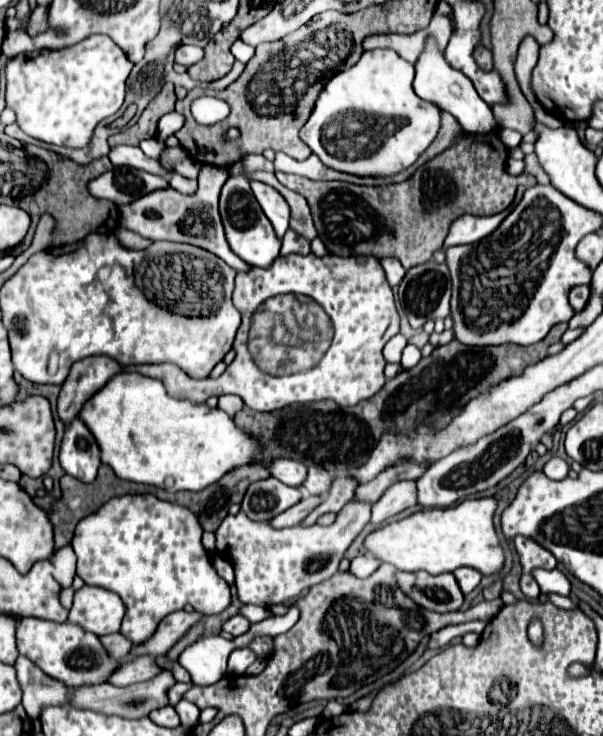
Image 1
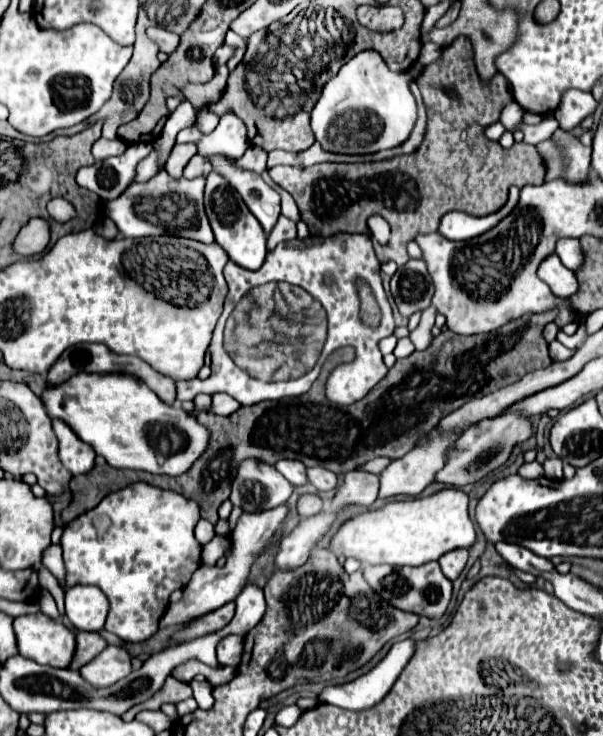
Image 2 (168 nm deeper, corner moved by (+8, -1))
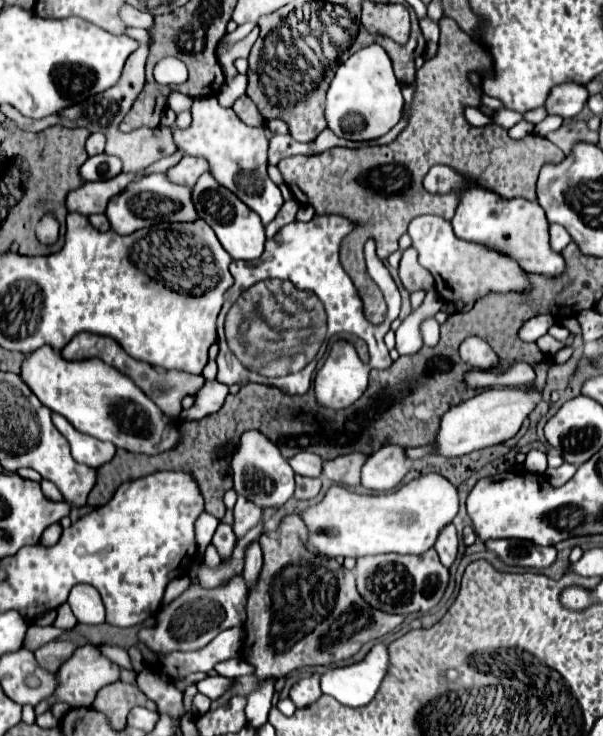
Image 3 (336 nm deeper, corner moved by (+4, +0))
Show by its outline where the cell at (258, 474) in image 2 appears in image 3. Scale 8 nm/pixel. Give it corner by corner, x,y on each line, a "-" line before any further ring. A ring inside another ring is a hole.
259,430
243,432
243,440
239,440
237,454
231,460
231,470
233,470
237,494
245,496
247,500
255,502
261,508
281,506
293,496
295,472
291,470
289,462
279,454
279,448
273,446
273,442

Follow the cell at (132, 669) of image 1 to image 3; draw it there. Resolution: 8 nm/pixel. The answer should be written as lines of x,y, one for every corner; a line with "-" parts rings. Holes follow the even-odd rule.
93,644
79,646
79,650
71,658
67,658
67,662
63,666
59,666
59,670
55,672
57,690
47,698
47,702
41,702
39,706
35,706
35,712
43,714
47,708
51,708
57,702
67,702
73,708
89,708
91,702
95,700
95,694
103,686
119,680
119,670
121,668
117,664
113,664
109,658
105,658

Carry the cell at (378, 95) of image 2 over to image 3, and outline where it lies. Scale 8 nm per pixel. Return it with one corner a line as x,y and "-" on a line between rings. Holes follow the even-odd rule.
379,44
361,48
339,66
325,102
329,128
347,140
373,140
383,136
399,122
401,108
401,86
393,74
387,52

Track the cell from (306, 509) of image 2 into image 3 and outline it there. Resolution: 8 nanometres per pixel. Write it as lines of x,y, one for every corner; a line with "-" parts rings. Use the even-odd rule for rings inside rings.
295,476
295,498
299,500
309,500
315,498
321,490
321,480
319,478
307,478
307,476

